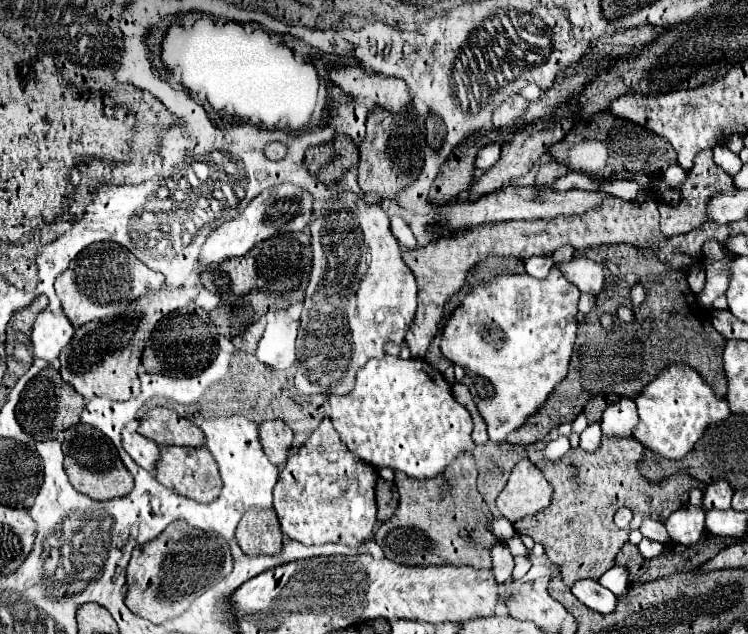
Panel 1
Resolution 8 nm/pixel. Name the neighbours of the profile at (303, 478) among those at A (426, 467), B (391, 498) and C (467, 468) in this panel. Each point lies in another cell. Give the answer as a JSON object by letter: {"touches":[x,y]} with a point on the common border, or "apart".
{"A":{"touches":[347,447]},"B":{"touches":[376,502]},"C":{"touches":[373,530]}}

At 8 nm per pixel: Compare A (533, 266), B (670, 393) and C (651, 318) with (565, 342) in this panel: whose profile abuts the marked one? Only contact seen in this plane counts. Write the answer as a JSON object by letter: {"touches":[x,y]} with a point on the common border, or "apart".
{"A":{"touches":[538,278]},"B":"apart","C":{"touches":[554,388]}}

